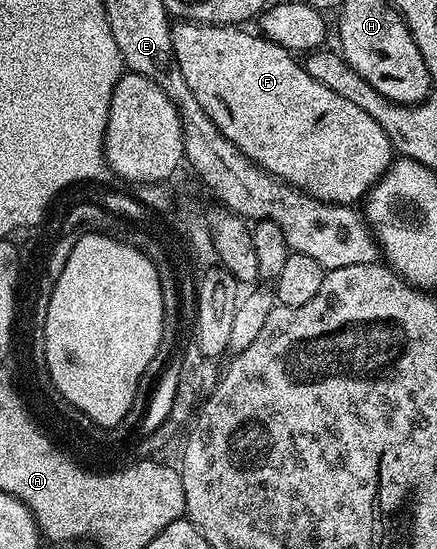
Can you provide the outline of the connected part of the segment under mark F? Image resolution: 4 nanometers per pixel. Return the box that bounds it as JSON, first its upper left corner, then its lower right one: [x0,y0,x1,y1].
[171,21,395,205]

